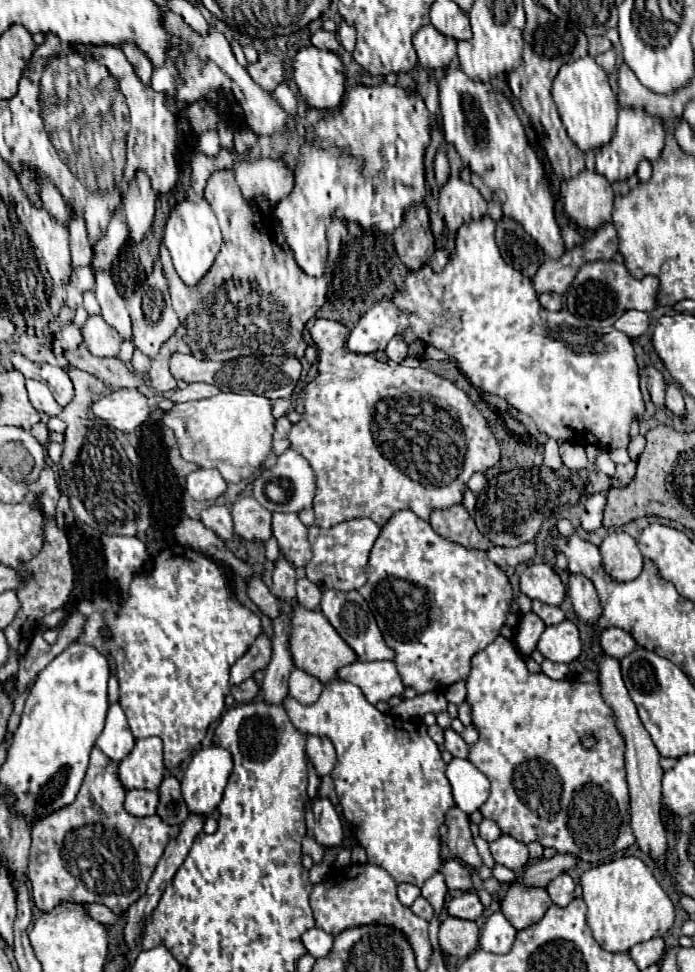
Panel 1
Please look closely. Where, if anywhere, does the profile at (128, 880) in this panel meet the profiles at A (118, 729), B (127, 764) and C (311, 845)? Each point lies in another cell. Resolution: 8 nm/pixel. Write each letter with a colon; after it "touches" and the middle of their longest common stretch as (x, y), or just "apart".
A: touches (105, 753)
B: touches (119, 778)
C: apart

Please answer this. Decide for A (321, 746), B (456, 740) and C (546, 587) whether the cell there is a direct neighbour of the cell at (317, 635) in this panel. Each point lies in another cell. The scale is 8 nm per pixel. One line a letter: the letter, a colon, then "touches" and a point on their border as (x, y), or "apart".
A: apart
B: apart
C: apart

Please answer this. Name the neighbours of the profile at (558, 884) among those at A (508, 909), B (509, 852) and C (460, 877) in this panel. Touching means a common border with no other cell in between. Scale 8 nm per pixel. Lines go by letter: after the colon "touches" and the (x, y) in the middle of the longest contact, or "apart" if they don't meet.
A: touches (549, 895)
B: apart
C: apart

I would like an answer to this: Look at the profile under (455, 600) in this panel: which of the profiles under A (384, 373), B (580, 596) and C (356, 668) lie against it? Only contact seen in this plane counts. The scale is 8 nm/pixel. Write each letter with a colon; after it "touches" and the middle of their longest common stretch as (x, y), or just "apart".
A: touches (408, 510)
B: apart
C: touches (398, 673)

